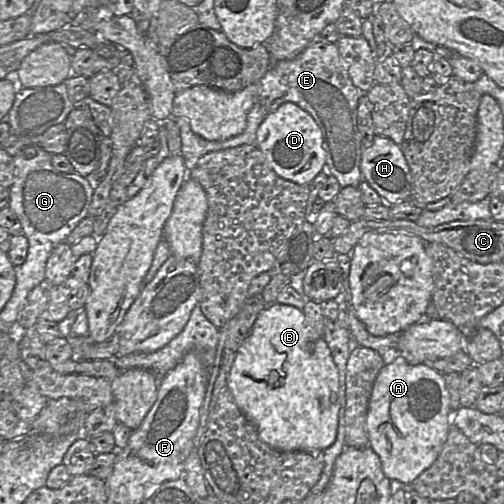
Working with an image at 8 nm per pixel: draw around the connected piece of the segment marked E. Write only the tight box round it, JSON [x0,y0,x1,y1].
[259,41,365,187]

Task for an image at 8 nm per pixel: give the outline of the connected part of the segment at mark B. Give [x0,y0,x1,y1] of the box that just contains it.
[227,304,339,452]

